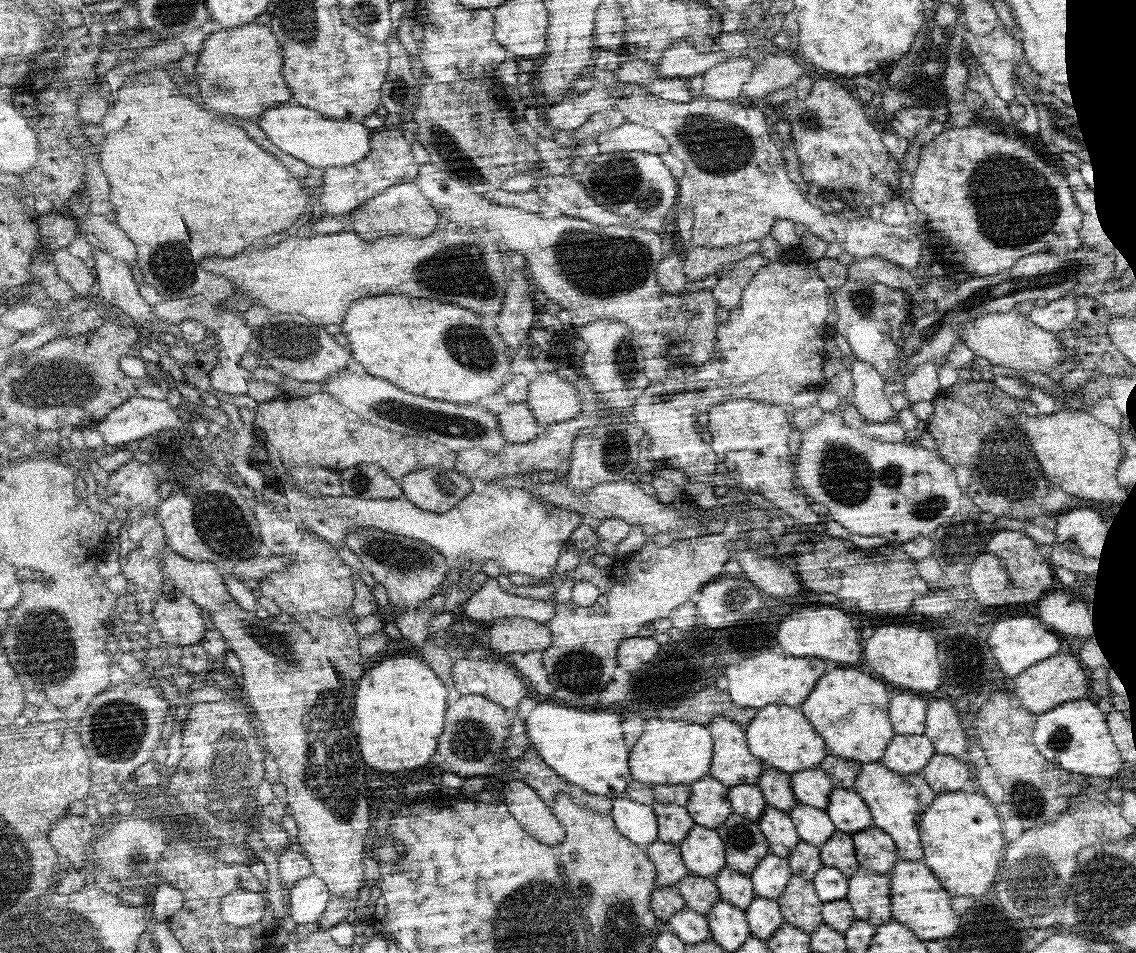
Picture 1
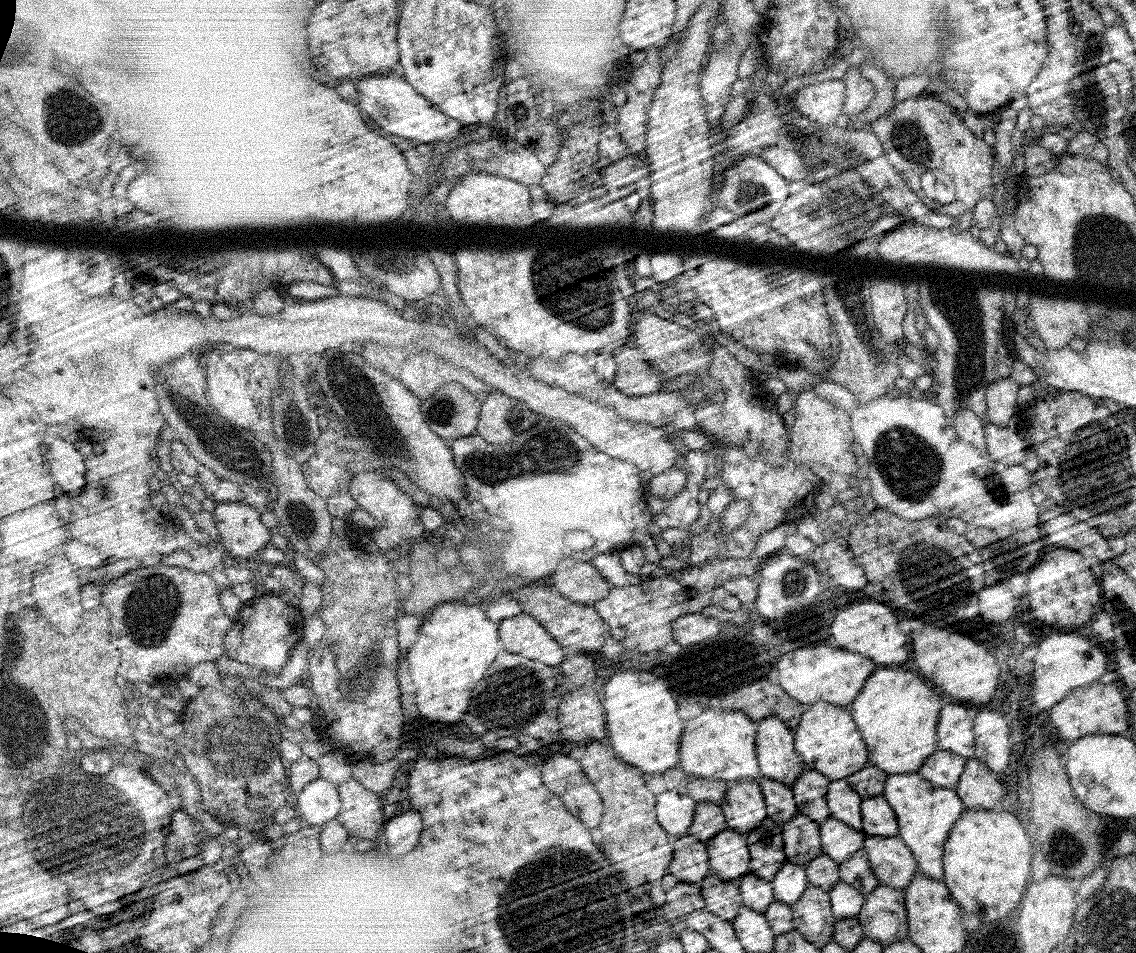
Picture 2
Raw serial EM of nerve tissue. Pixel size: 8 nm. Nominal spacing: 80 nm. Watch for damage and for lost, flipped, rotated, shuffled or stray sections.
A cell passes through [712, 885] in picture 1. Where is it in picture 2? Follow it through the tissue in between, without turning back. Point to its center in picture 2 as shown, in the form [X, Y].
[725, 899]

